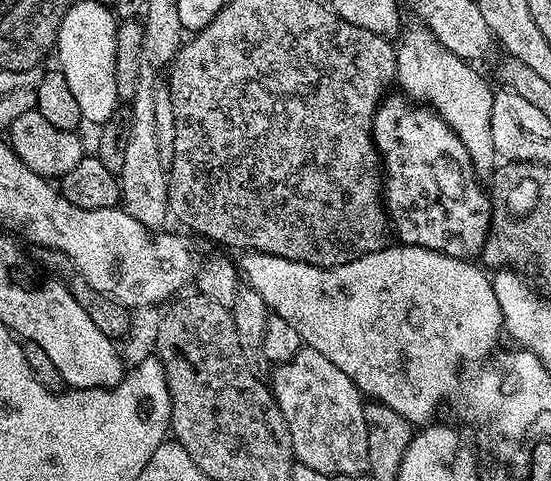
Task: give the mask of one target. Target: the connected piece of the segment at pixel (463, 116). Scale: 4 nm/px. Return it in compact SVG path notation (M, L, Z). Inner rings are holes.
M422 25L404 26L395 48L395 73L402 94L419 105L426 105L435 111L461 137L475 170L480 173L494 172L497 156L493 143L493 129L489 117L493 113L495 91L492 84L483 80L479 71L474 71L468 60L449 53L433 37L431 30Z

